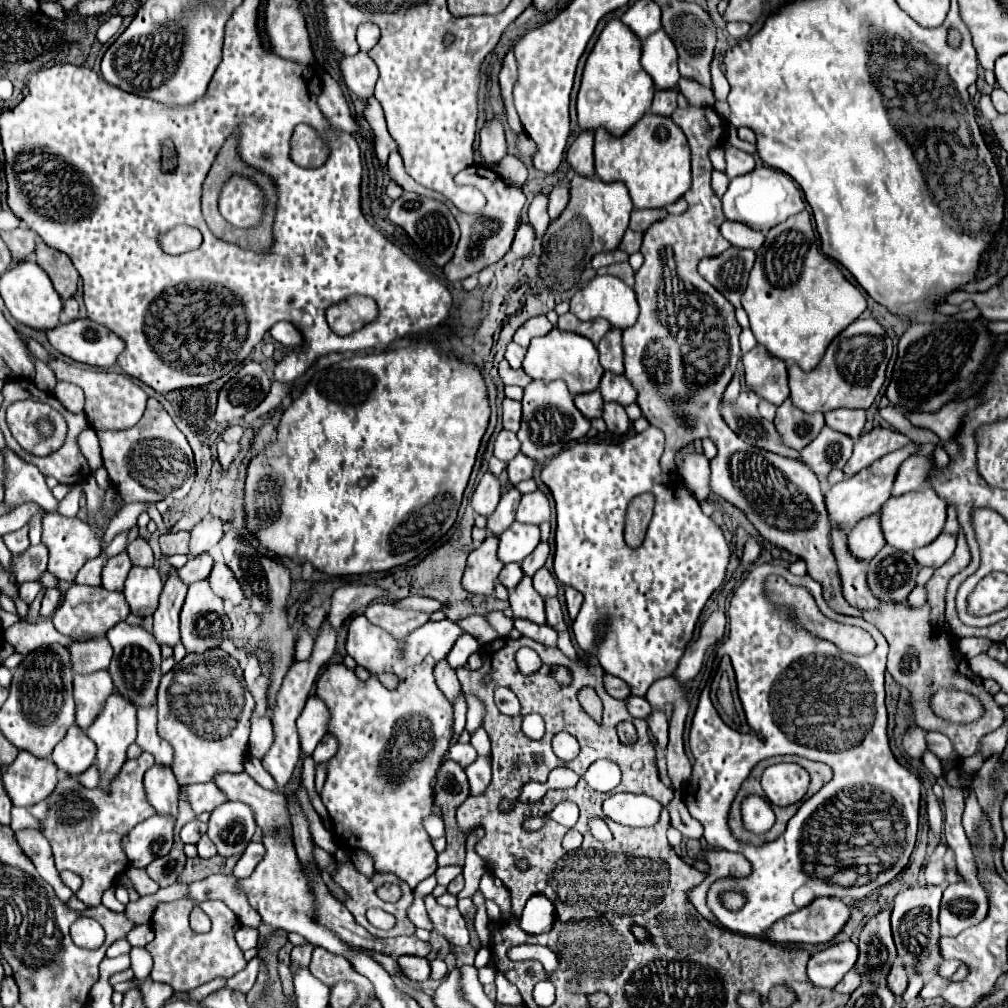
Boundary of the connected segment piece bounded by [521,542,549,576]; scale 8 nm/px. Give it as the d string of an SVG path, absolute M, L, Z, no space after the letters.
M541 542L523 562L521 562L521 568L527 576L533 576L545 562L547 562L547 556L549 556L549 544L547 542Z

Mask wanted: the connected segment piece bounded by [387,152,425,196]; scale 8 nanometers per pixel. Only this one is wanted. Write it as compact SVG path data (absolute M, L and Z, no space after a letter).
M391 152L389 156L389 162L387 162L387 170L391 174L391 178L407 192L417 192L417 194L423 194L425 196L425 188L419 186L407 172L405 172L405 166L403 166L403 160L401 160L401 154L399 152Z

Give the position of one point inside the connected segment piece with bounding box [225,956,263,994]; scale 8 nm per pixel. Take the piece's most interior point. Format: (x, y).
(242, 981)

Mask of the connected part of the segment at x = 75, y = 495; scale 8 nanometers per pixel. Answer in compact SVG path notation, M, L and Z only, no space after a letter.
M75 484L75 486L71 486L71 490L69 490L69 494L59 502L59 514L63 514L63 516L77 516L77 512L79 512L79 498L83 496L83 488L81 488L81 484Z

